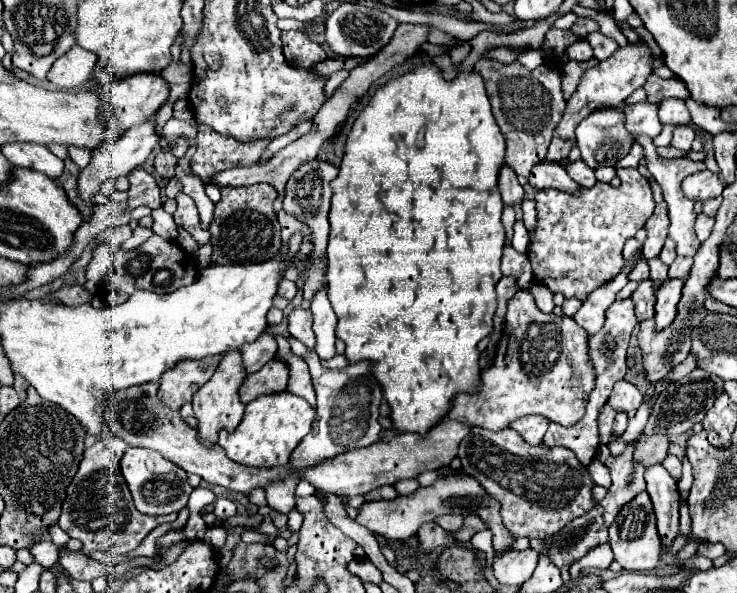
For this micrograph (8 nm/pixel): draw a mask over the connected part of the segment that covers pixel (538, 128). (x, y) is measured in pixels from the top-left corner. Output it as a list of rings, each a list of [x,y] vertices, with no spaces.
[[[480,60],[474,66],[486,80],[486,92],[492,102],[492,114],[500,124],[506,138],[506,164],[518,174],[528,178],[532,166],[544,160],[552,132],[562,120],[566,100],[562,94],[562,76],[554,60],[542,64],[536,70],[528,70],[522,64],[500,64],[496,60]]]

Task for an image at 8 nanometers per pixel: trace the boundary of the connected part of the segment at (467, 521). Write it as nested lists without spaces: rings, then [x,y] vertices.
[[[466,516],[464,518],[464,526],[456,532],[456,538],[460,538],[462,542],[470,542],[470,538],[480,532],[480,530],[486,530],[488,526],[484,526],[484,520],[480,520],[478,516]]]

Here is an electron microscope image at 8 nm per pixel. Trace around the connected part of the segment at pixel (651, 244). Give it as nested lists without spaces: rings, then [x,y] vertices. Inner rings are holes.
[[[638,166],[638,172],[646,180],[650,180],[650,186],[652,186],[652,192],[654,192],[654,202],[656,202],[656,210],[644,226],[646,232],[648,232],[648,238],[644,242],[644,258],[650,260],[650,258],[658,258],[658,254],[664,246],[664,240],[666,240],[668,228],[670,228],[670,218],[668,218],[668,208],[666,208],[666,202],[662,198],[662,190],[660,190],[658,182],[652,178],[652,174],[648,172],[646,166]]]

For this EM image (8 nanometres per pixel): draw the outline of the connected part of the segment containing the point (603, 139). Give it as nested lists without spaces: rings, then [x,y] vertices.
[[[620,108],[598,110],[576,128],[576,142],[582,160],[590,168],[614,166],[632,146],[630,134],[622,126]]]

